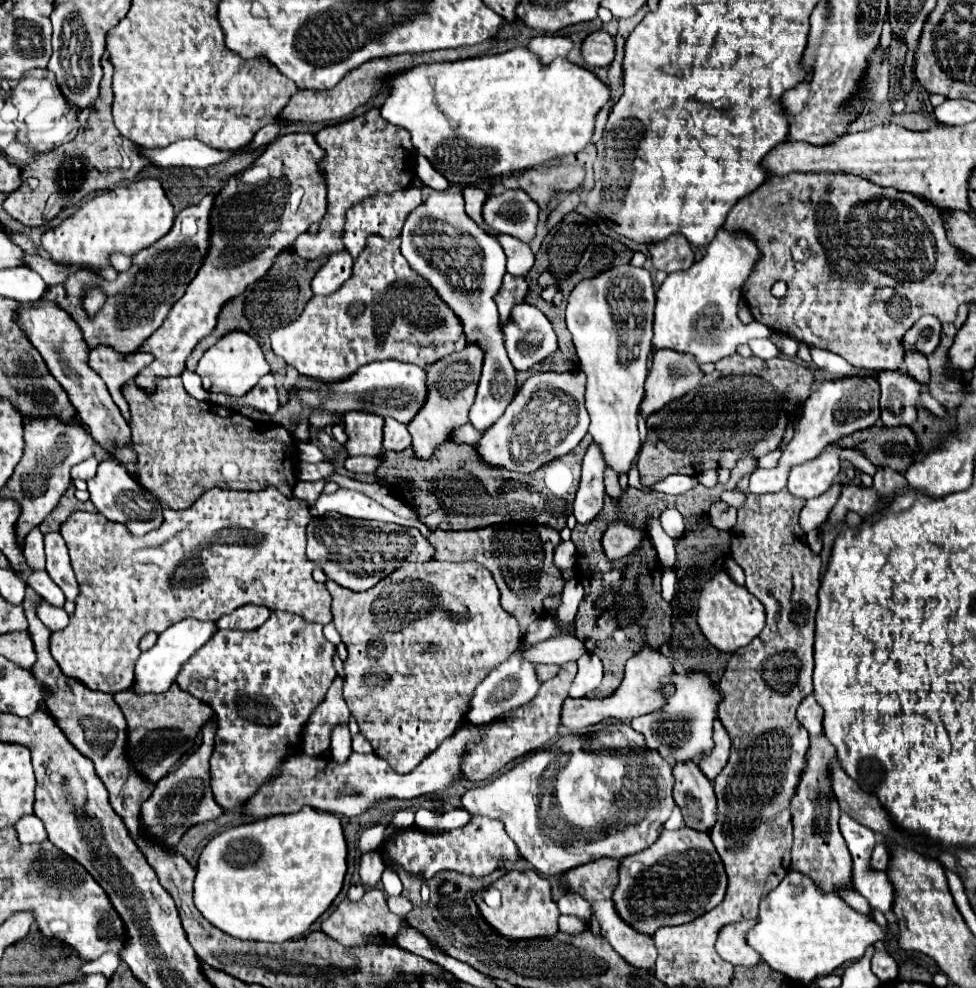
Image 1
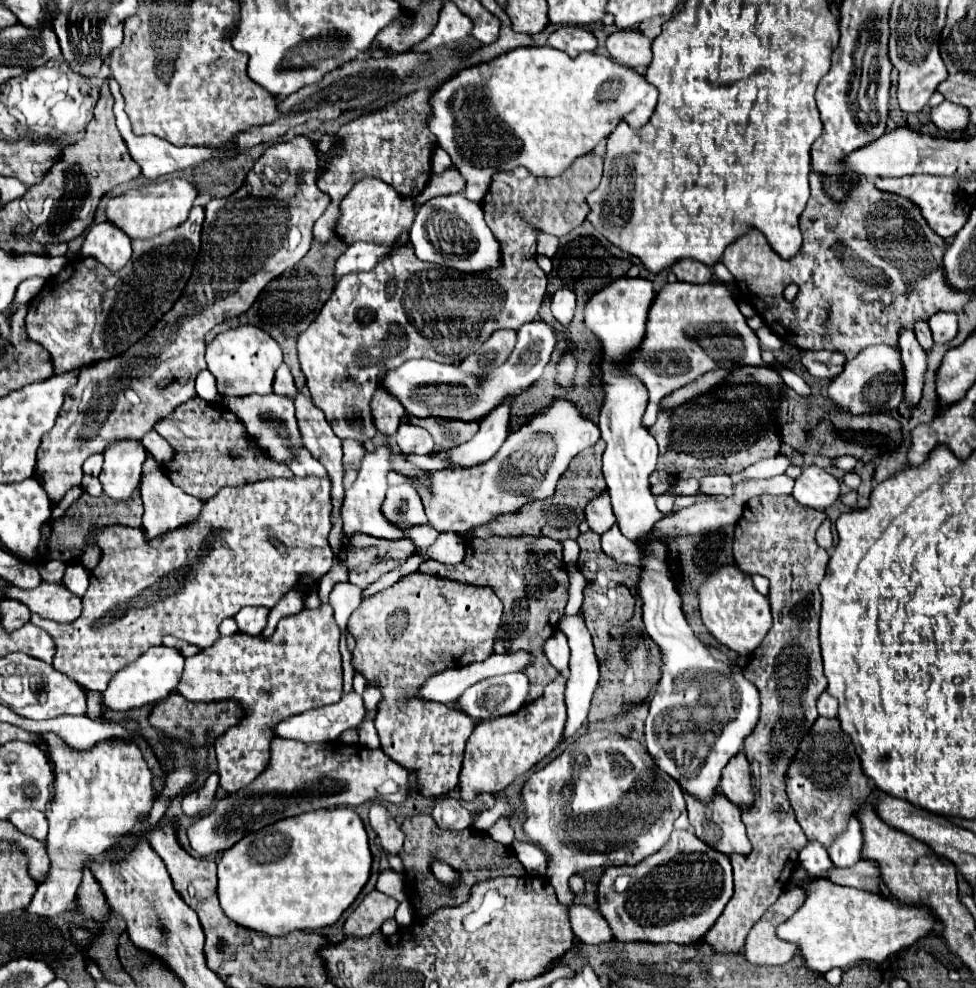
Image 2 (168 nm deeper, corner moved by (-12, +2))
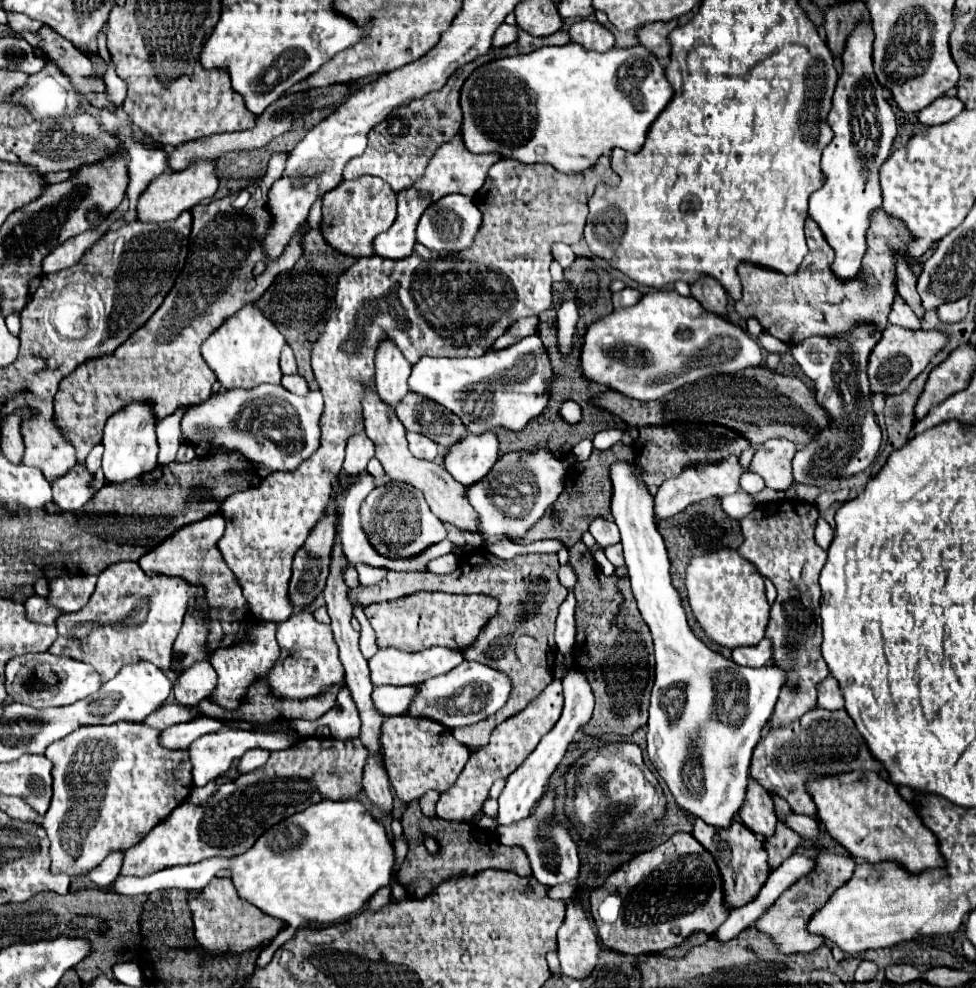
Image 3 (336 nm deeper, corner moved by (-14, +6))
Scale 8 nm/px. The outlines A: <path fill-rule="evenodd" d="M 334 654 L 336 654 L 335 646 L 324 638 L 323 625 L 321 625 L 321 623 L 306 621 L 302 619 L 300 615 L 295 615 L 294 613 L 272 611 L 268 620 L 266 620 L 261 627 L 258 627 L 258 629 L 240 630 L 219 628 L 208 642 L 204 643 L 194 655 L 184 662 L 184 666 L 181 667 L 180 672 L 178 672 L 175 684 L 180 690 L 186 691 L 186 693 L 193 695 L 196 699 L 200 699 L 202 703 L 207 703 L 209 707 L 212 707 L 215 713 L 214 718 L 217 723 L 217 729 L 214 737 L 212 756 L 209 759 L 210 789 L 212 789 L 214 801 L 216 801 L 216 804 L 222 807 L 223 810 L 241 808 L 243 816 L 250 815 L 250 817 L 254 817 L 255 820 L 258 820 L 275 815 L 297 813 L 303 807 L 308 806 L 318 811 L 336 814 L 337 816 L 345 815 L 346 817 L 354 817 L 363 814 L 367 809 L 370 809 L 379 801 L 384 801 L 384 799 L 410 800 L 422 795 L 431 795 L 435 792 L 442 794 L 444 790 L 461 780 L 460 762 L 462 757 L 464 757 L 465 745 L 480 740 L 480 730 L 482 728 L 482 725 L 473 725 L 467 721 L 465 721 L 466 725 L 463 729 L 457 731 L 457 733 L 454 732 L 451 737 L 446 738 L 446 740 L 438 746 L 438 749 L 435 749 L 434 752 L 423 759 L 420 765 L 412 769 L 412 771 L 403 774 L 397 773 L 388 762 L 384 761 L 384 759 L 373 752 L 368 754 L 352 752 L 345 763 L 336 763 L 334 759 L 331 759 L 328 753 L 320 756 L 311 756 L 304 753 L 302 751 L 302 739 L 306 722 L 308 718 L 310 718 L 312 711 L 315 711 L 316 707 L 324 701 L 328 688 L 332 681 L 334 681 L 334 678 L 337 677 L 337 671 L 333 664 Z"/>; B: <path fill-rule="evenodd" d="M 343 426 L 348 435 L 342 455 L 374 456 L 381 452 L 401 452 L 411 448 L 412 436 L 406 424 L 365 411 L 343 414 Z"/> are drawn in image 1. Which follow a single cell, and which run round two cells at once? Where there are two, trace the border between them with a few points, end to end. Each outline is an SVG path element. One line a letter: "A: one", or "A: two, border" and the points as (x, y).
A: two, border (301, 750), (294, 754), (288, 754), (279, 763), (273, 777), (264, 782), (241, 807)
B: two, border (385, 418), (382, 427), (382, 448), (384, 450)

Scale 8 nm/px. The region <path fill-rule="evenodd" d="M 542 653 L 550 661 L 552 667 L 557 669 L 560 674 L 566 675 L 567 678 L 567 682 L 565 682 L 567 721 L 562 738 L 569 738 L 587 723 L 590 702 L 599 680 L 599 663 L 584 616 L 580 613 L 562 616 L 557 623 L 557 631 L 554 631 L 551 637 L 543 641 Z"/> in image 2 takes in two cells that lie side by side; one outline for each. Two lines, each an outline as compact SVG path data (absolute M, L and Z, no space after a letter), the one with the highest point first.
M580 613L562 616L557 623L557 630L565 633L568 638L571 657L569 657L569 670L567 670L565 682L565 708L567 708L567 721L565 722L564 735L569 738L575 735L579 729L587 723L588 711L591 707L591 699L599 680L599 663L595 654L595 647L589 629L587 629L584 616Z
M561 630L554 631L551 637L543 641L542 653L550 661L552 667L557 669L560 674L566 675L569 670L569 657L571 651L569 648L568 638Z

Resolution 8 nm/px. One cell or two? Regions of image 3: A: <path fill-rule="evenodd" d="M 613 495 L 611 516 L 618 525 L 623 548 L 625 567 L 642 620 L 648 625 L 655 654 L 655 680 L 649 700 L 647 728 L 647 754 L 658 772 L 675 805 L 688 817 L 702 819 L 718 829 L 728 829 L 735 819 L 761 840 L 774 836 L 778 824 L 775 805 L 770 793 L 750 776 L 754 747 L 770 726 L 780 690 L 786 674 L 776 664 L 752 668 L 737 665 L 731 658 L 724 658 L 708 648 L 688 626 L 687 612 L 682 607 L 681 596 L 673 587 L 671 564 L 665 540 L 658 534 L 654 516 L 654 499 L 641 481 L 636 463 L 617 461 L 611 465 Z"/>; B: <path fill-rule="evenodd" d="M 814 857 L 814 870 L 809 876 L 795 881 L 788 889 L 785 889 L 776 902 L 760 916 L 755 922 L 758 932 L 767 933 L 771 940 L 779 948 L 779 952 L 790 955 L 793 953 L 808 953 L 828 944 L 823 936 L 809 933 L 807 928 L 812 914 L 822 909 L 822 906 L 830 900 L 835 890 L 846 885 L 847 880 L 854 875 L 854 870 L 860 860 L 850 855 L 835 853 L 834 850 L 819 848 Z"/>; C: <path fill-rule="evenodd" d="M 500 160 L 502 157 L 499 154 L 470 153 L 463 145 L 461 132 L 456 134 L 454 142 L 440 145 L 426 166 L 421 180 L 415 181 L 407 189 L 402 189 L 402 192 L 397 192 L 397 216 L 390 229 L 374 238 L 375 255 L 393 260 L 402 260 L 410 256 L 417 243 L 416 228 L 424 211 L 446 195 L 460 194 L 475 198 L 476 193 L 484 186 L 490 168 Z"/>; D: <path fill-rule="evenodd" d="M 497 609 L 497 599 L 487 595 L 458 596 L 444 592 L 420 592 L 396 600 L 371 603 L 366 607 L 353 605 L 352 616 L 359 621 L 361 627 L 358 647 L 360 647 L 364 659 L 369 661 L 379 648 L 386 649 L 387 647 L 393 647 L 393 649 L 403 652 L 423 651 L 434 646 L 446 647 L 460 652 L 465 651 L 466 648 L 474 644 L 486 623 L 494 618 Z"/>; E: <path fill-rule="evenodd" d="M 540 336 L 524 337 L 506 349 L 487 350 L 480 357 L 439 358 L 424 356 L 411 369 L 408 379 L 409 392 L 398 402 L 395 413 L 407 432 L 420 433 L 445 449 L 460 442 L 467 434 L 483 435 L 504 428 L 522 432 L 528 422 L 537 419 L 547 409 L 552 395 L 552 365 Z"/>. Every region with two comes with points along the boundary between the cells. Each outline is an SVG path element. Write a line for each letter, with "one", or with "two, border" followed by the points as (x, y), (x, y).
A: two, border (751, 778), (747, 781), (744, 802), (737, 812), (736, 818)
B: one
C: one
D: two, border (364, 607), (362, 609), (363, 614), (375, 633), (375, 641), (379, 647)
E: two, border (409, 392), (427, 396), (448, 408), (459, 418), (467, 433)

